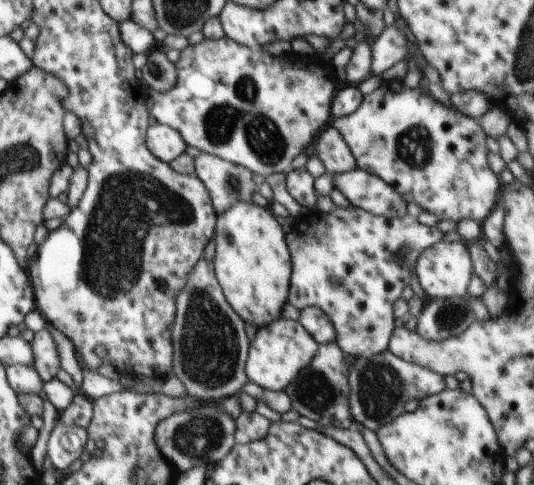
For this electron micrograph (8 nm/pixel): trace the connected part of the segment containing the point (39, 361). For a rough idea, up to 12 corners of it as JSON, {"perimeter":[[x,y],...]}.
{"perimeter":[[47,328],[30,342],[34,367],[46,383],[56,378],[60,356]]}

